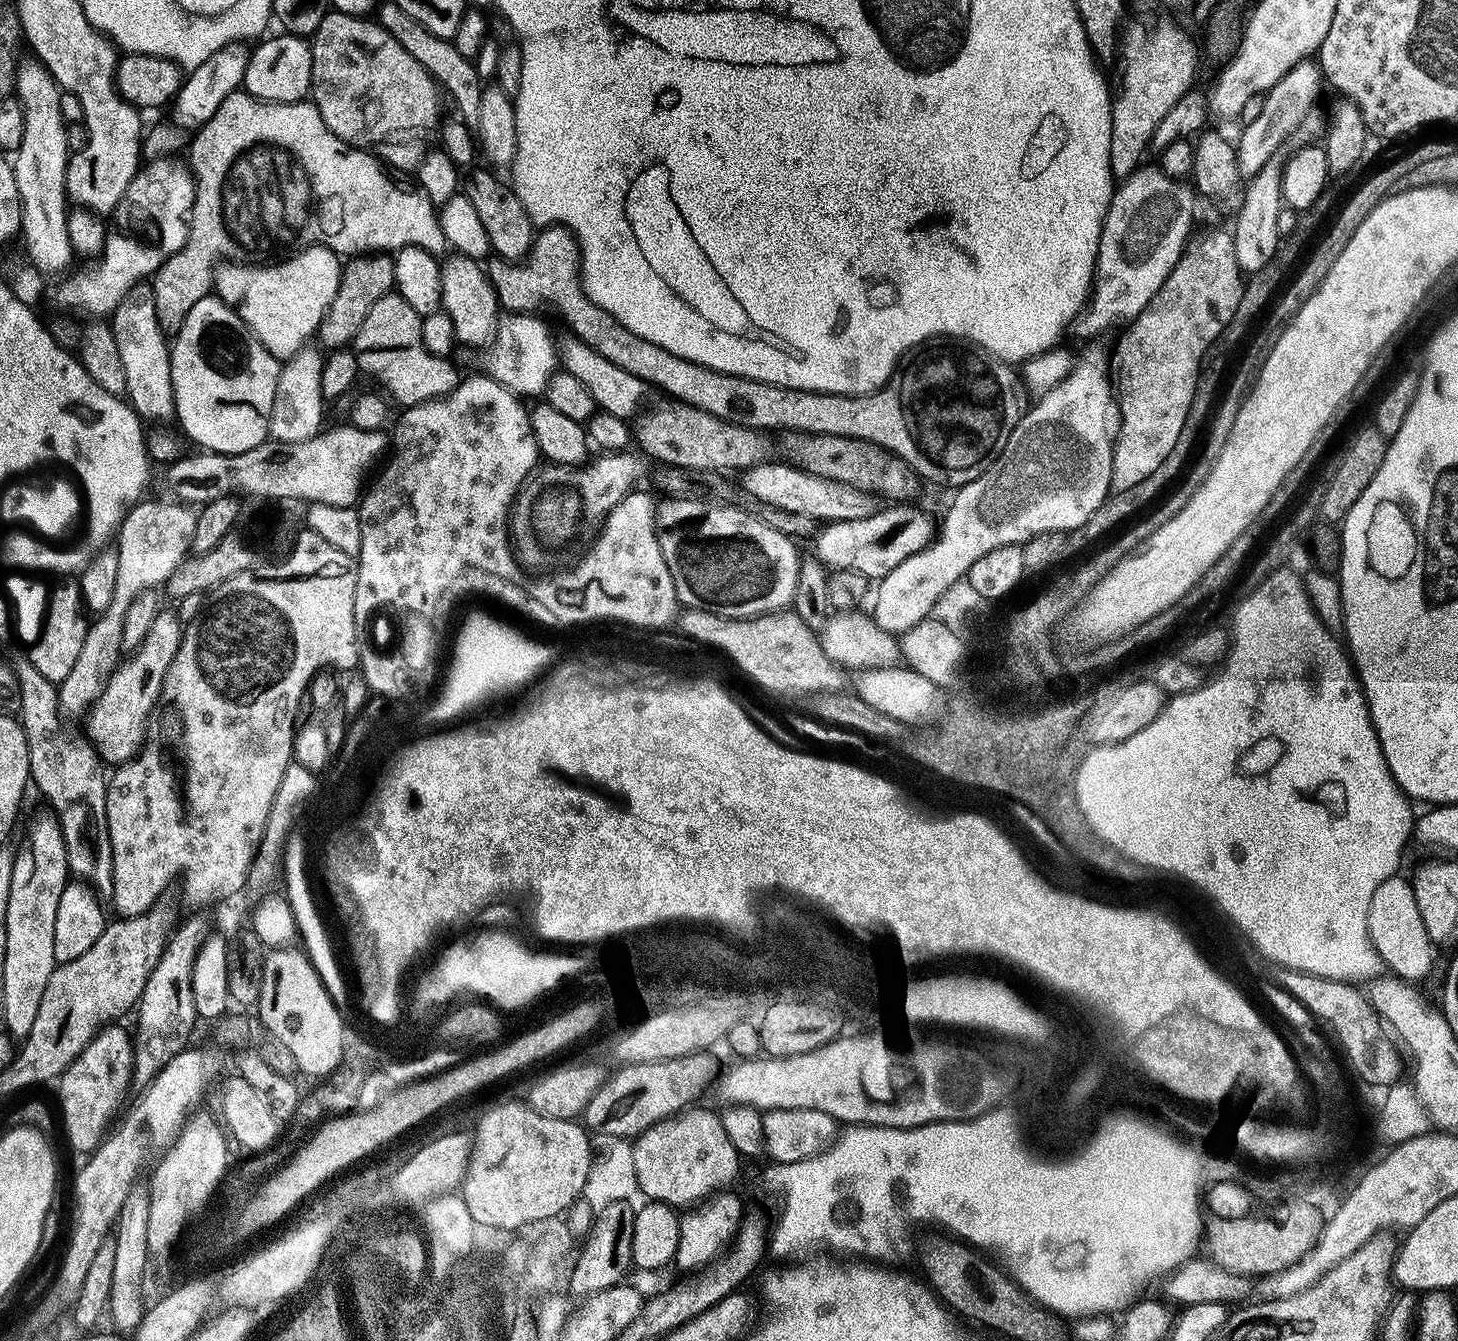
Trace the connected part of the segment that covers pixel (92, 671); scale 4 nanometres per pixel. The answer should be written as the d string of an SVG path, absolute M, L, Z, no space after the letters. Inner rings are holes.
M141 499L124 513L118 529L120 546L117 551L117 580L114 582L112 604L106 614L91 621L82 654L74 662L74 670L58 686L59 715L80 716L89 711L98 700L105 684L121 663L121 624L128 607L141 592L159 589L189 555L196 516L187 503L167 504L164 500ZM192 511L192 512L191 512Z

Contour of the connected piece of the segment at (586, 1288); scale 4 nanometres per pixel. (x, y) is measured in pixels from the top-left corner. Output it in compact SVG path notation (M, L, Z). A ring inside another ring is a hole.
M618 1199L601 1207L595 1214L596 1221L588 1232L588 1241L580 1252L580 1257L575 1257L571 1265L571 1276L569 1278L568 1291L572 1296L591 1297L625 1283L624 1275L628 1268L633 1267L632 1243L634 1242L634 1218L636 1208L628 1205L627 1199Z

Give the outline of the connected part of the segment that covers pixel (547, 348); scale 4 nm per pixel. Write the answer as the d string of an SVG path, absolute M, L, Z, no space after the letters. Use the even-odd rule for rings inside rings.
M508 314L497 325L497 337L491 345L488 368L492 379L521 397L539 397L548 379L558 368L558 344L552 341L546 325L532 314Z

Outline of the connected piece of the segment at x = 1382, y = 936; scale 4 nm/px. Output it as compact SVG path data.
M1397 874L1386 878L1374 898L1370 898L1368 911L1368 937L1384 959L1387 971L1399 979L1409 982L1420 982L1420 979L1432 968L1432 939L1422 926L1422 914L1418 914L1418 902L1414 902L1414 890L1403 875Z

